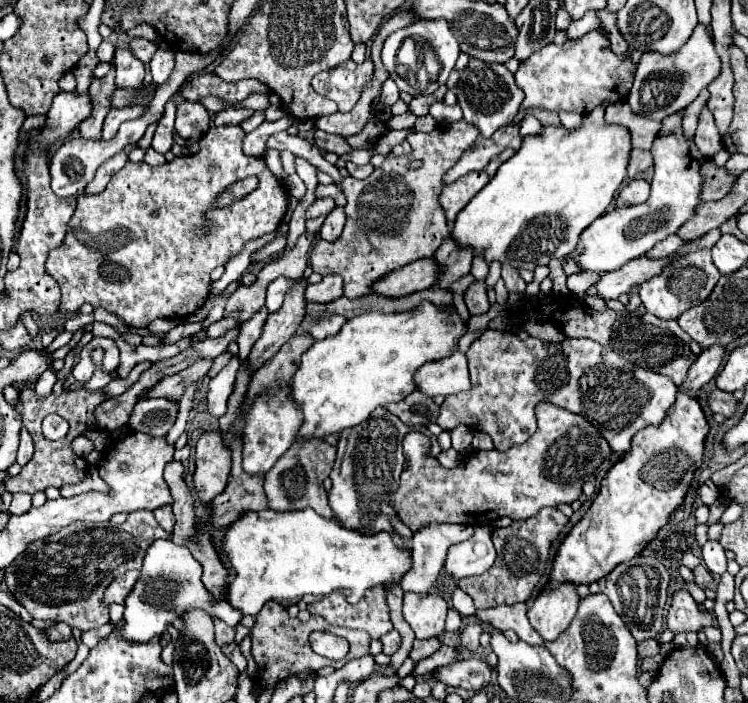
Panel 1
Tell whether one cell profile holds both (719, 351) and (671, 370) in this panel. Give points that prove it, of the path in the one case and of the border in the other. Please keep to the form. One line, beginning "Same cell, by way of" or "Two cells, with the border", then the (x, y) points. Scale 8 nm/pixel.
Two cells, with the border (681, 385), (684, 382), (685, 376), (688, 374), (688, 369), (696, 362), (696, 356)

